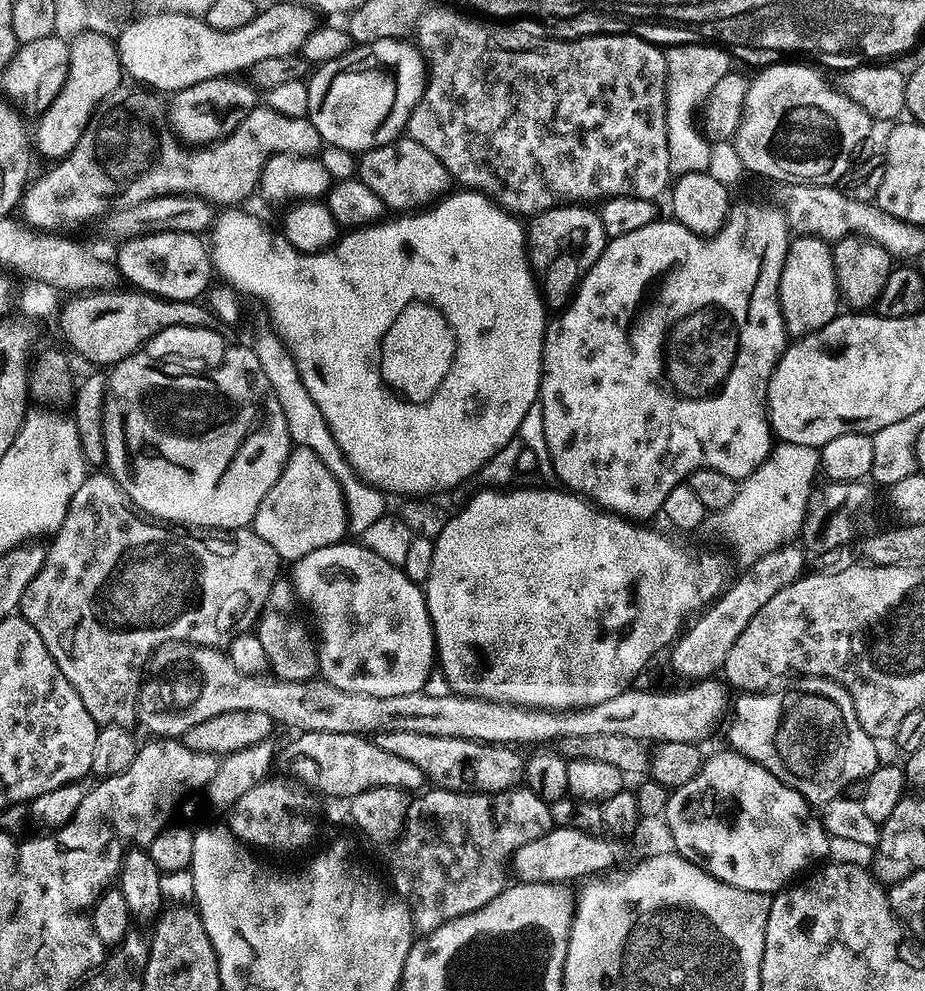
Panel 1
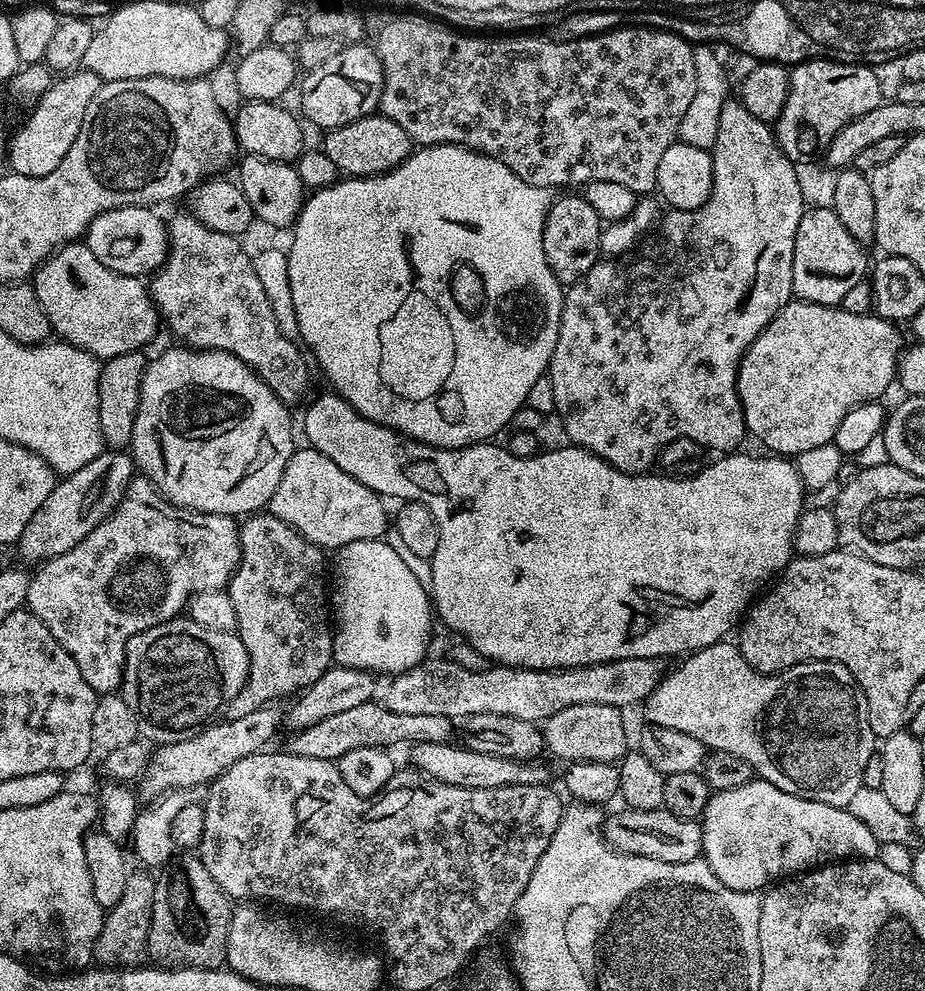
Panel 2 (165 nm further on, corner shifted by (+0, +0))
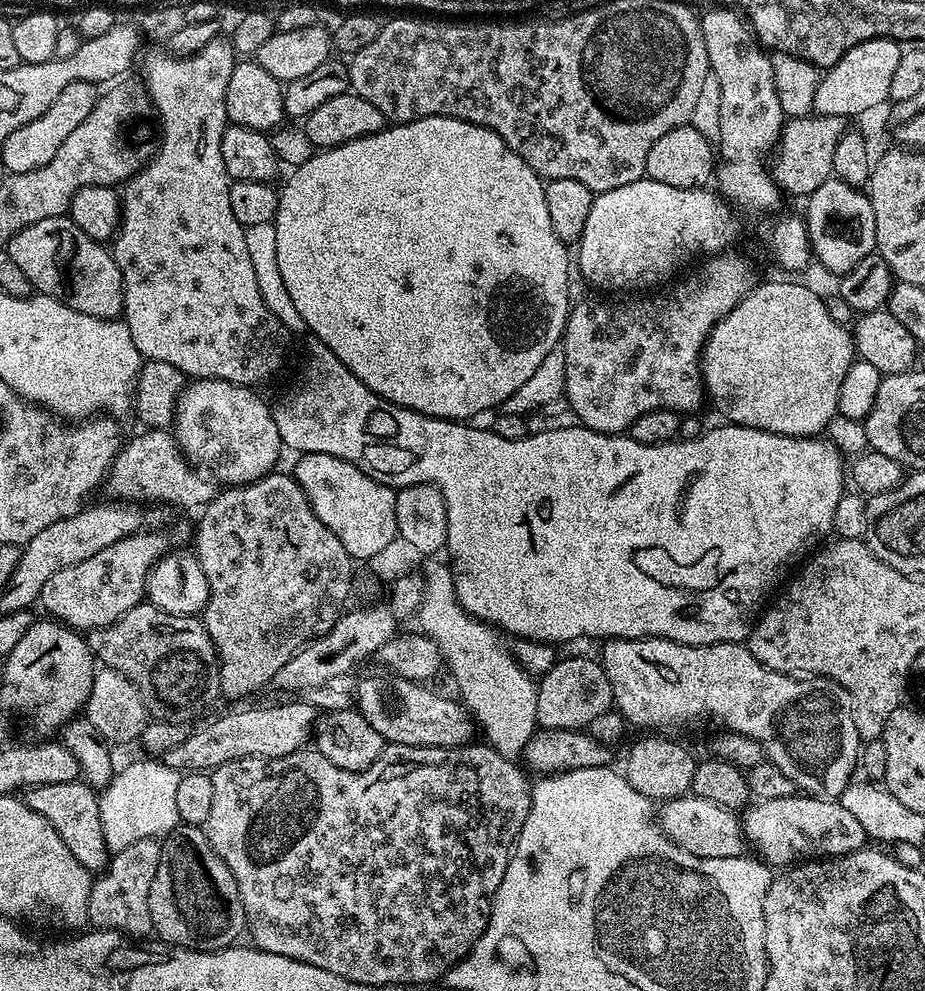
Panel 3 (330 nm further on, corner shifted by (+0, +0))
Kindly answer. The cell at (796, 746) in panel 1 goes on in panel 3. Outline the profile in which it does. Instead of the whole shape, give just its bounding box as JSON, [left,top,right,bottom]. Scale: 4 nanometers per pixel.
[602,636,862,798]

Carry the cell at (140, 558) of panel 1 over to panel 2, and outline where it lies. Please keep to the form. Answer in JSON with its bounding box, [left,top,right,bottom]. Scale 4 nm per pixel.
[26,474,240,694]

